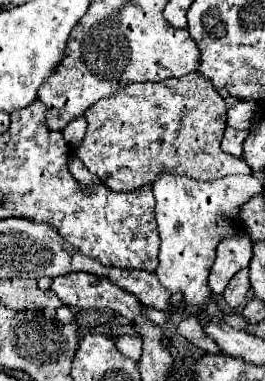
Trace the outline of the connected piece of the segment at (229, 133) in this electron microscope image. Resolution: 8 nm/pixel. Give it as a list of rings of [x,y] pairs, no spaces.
[[[232,127],[224,129],[224,137],[222,137],[222,151],[226,151],[228,155],[234,157],[242,157],[242,143],[246,139],[248,131],[238,131]]]

